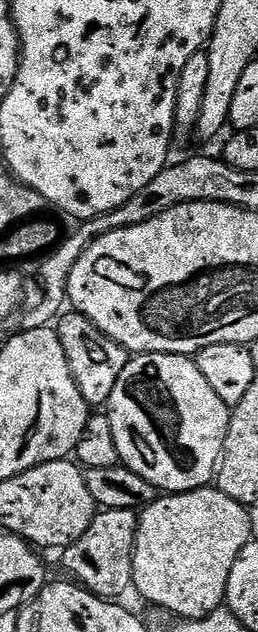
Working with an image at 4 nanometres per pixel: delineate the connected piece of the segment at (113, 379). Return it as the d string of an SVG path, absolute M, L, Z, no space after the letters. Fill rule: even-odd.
M67 311L58 318L57 332L61 347L65 349L65 359L69 363L69 371L87 400L88 406L103 407L113 395L113 387L117 387L117 379L121 371L125 371L129 354L122 349L109 335L105 335L85 315Z

